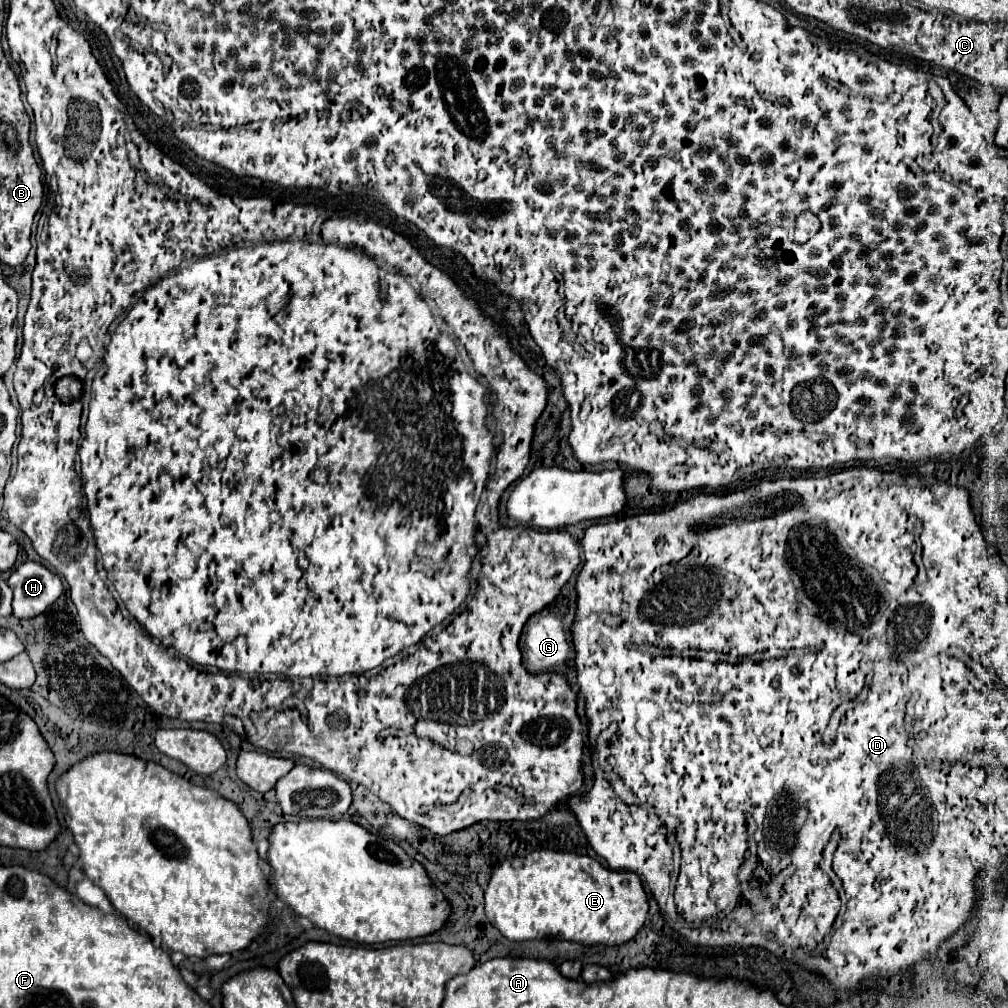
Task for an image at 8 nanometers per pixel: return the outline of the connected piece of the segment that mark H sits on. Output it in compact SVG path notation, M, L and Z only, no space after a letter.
M31 560L15 568L7 582L13 590L13 616L21 620L43 614L63 594L61 578Z

